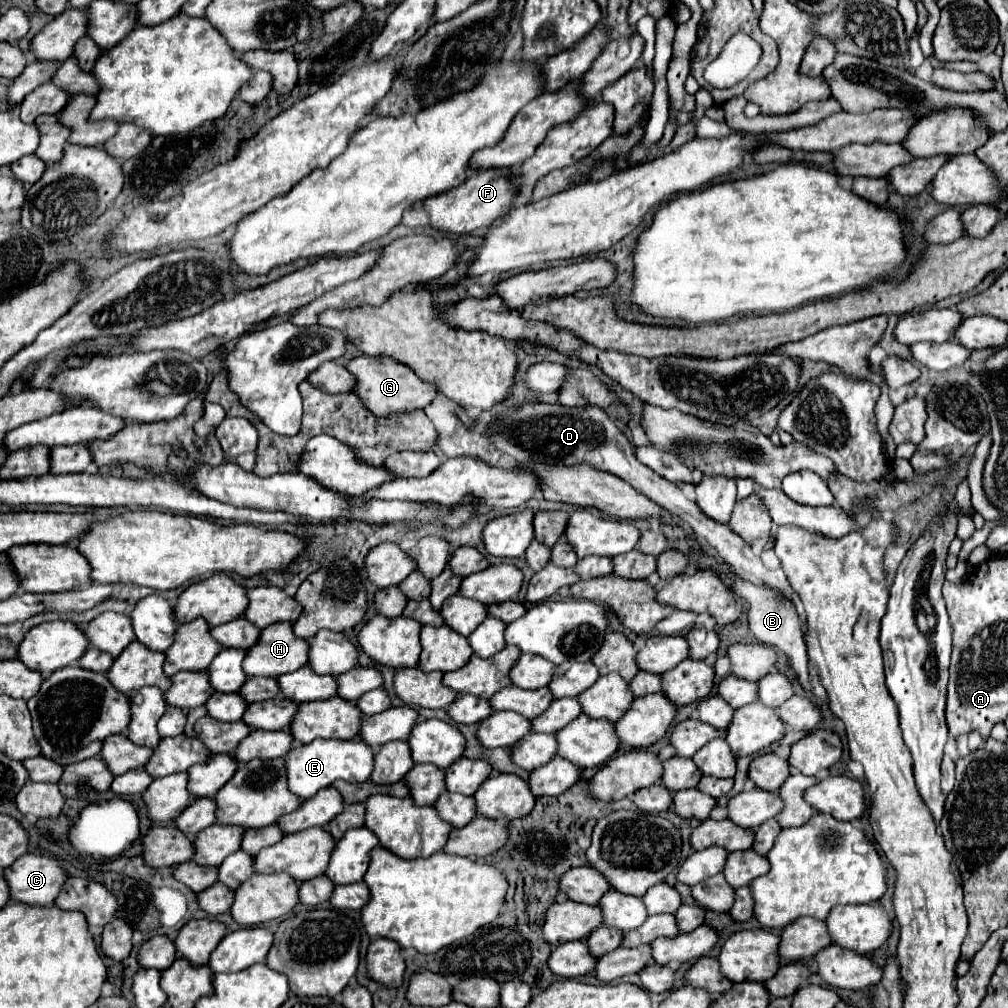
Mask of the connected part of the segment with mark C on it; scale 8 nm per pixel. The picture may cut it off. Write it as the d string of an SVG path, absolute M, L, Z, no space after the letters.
M33 853L17 859L3 875L11 887L11 899L41 907L55 905L63 883L69 879L69 873L57 859Z

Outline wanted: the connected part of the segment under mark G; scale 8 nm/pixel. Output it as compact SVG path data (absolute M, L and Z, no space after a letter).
M361 355L361 357L355 357L347 363L347 371L355 375L353 393L361 399L361 403L373 415L387 415L387 413L403 413L403 411L423 409L439 395L435 385L421 381L409 367L403 367L401 363L395 363L395 359L389 359L389 357Z

